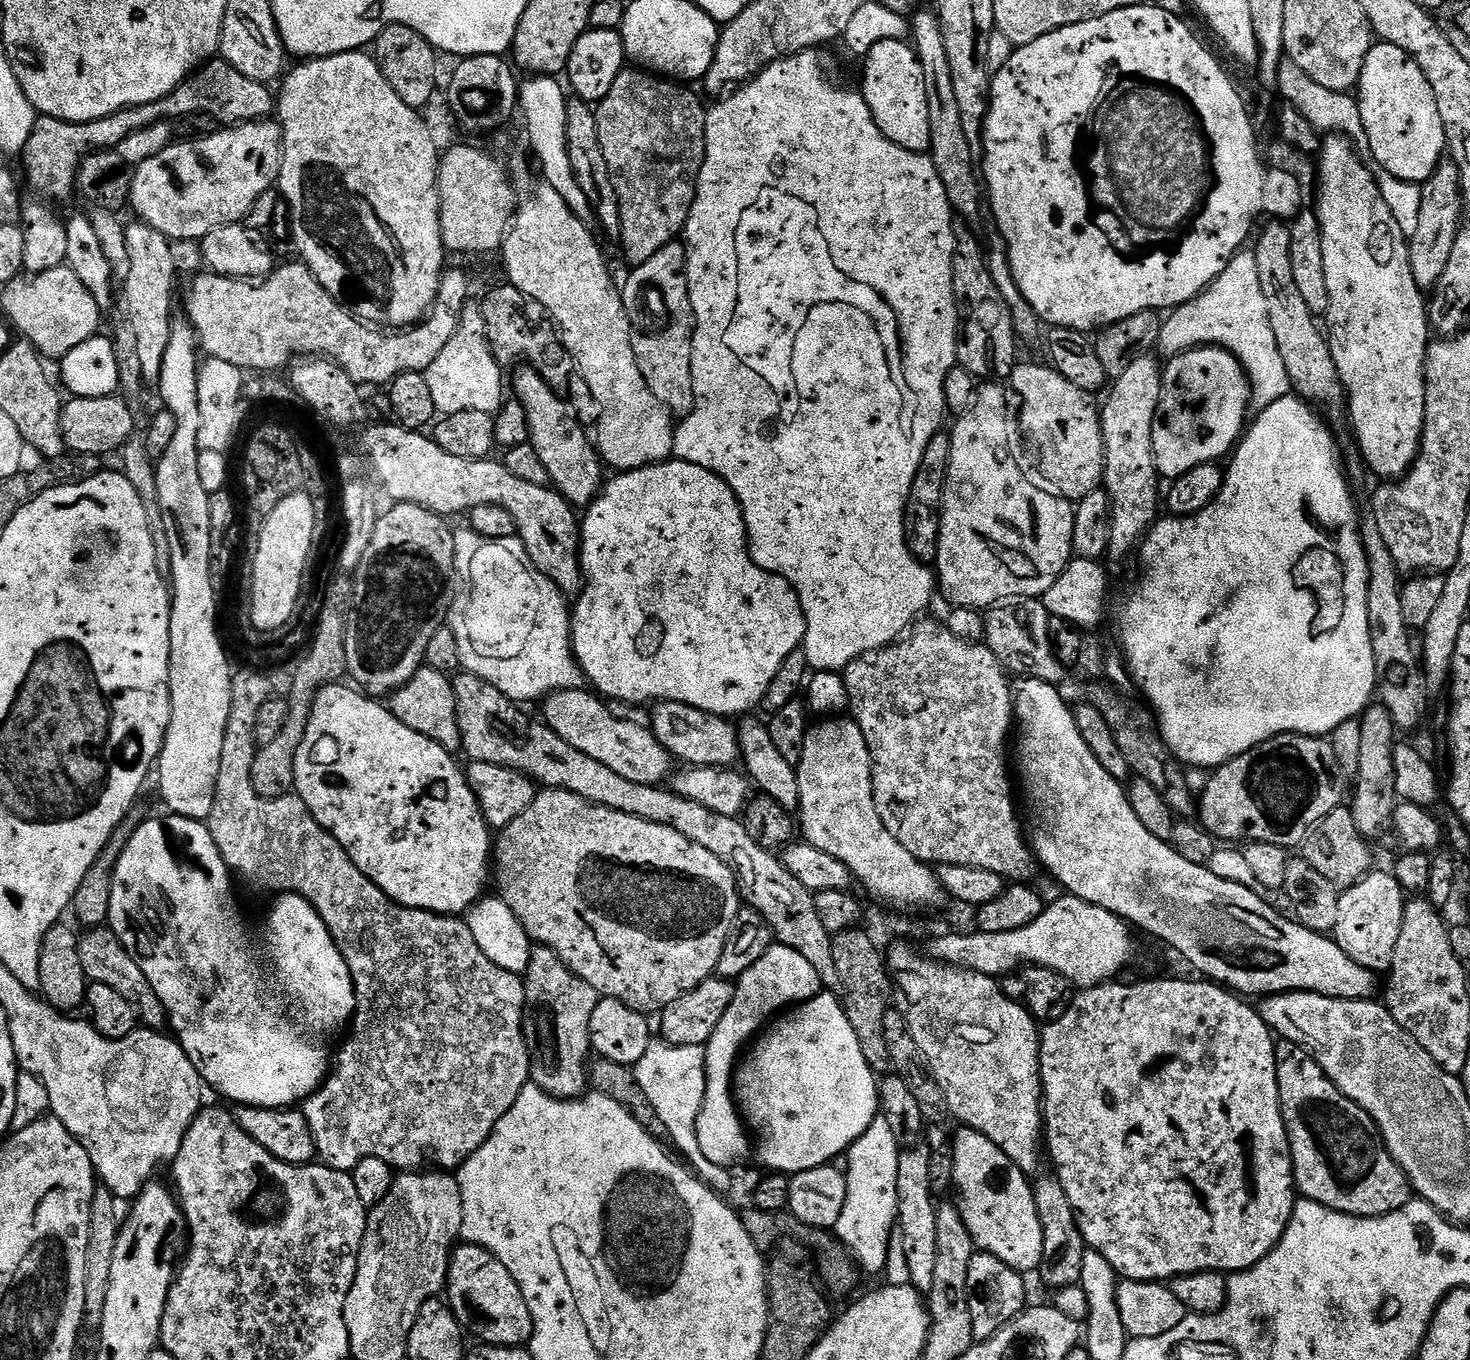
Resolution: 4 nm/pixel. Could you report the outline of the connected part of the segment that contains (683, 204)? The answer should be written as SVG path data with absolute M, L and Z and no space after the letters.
M628 66L618 74L618 78L614 78L610 94L606 94L606 98L595 105L598 142L602 142L602 154L606 154L610 182L614 182L614 194L618 194L618 239L628 266L650 262L650 258L654 258L662 246L673 243L683 233L690 218L696 197L696 183L704 161L706 104L688 88L691 87Z

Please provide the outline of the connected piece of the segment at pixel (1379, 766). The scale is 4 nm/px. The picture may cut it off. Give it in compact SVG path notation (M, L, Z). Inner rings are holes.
M1376 702L1364 711L1359 717L1362 726L1362 743L1358 770L1354 773L1356 785L1351 785L1350 809L1354 818L1354 826L1365 838L1376 836L1384 827L1388 828L1393 823L1393 816L1398 805L1396 794L1396 773L1398 765L1394 762L1393 754L1398 747L1398 729L1390 718L1390 710L1386 710L1383 704Z

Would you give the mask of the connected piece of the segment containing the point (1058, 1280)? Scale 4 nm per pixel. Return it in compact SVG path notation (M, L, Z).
M1037 1175L1032 1184L1034 1206L1042 1222L1042 1262L1038 1269L1038 1276L1041 1276L1052 1290L1071 1288L1080 1283L1082 1258L1086 1251L1084 1235L1081 1234L1076 1221L1074 1206L1070 1206L1070 1198L1066 1198L1066 1190L1062 1190L1059 1176L1044 1175Z

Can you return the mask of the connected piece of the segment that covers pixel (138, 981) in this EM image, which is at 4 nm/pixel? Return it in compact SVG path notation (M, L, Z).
M105 926L85 931L80 936L78 958L82 958L82 970L86 978L91 983L110 986L110 990L122 994L122 998L130 1002L130 1006L136 1012L137 1021L145 1029L160 1030L163 1029L163 1024L165 1027L166 1013L158 994L154 994L150 982L146 982L146 974L142 974L138 962L130 958L130 954L122 946L120 939L112 933L111 927Z

